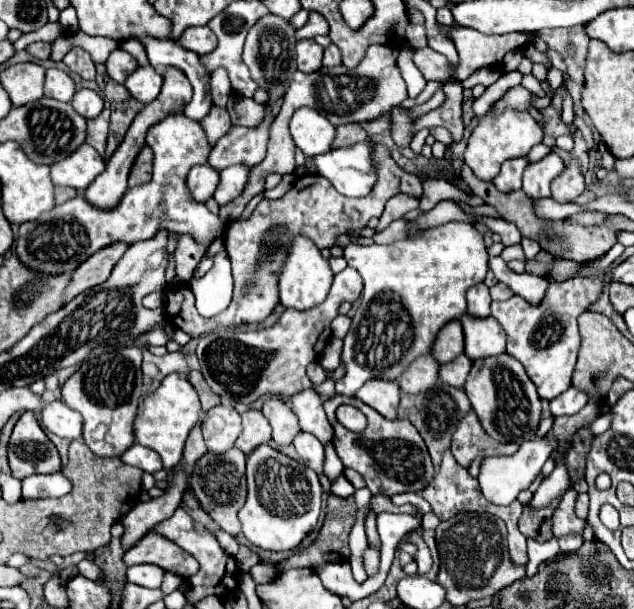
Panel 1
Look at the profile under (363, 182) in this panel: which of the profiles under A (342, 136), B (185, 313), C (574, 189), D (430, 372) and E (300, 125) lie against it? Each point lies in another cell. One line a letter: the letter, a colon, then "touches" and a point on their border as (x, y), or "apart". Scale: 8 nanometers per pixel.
A: touches (351, 145)
B: touches (352, 196)
C: apart
D: apart
E: touches (319, 154)

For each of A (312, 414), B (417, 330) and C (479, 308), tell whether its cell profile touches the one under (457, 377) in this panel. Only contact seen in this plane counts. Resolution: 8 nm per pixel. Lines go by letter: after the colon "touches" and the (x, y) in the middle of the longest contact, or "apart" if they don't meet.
A: apart
B: apart
C: apart

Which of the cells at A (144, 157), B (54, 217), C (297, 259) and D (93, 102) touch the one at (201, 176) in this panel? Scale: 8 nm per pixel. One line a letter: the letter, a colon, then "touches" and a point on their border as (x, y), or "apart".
A: apart
B: touches (187, 187)
C: apart
D: apart

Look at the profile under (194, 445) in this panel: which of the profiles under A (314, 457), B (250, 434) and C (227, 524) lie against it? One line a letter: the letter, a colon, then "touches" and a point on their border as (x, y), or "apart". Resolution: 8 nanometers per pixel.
A: apart
B: apart
C: touches (198, 460)

